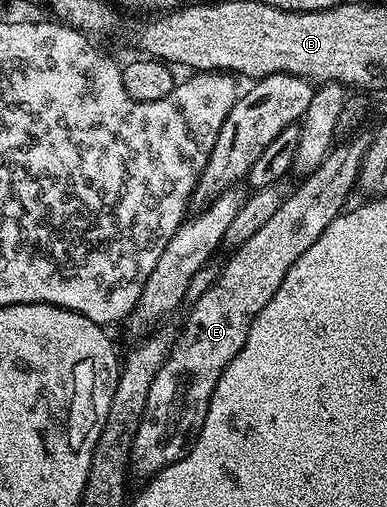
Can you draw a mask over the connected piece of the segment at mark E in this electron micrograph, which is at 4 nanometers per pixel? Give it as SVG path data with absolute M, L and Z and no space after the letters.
M350 136L339 141L331 149L326 159L319 167L307 175L300 186L294 186L290 195L276 208L276 216L271 216L268 224L260 228L244 244L233 247L230 259L222 264L218 271L218 278L199 298L193 299L194 307L182 326L182 331L177 331L174 346L170 355L164 360L160 372L152 380L152 388L148 388L148 404L144 408L144 416L140 420L140 429L136 432L136 440L132 442L132 456L130 457L130 472L135 479L149 480L155 474L159 474L164 468L171 466L176 460L180 460L190 449L197 433L202 429L206 419L206 409L212 400L212 392L216 392L216 384L228 368L228 364L244 348L248 340L248 332L256 320L258 313L276 296L276 288L284 284L284 276L288 276L288 268L320 240L322 233L336 220L338 215L347 209L346 201L350 193L355 193L358 185L358 173L362 170L362 161L366 155L366 149L370 146L371 139L363 136Z

